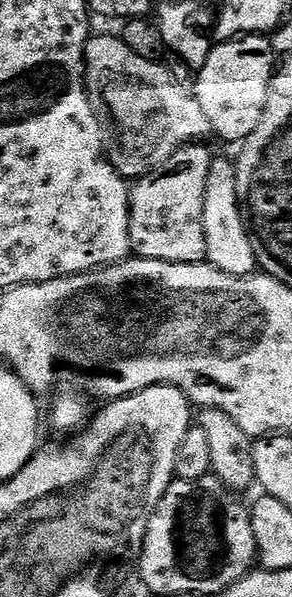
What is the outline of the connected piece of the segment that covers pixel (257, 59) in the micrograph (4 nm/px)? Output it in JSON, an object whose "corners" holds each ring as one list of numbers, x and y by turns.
{"corners":[[243,35,215,44,202,70,196,73,192,92,208,118,210,132,222,141,241,143,256,131,268,103,270,81,276,72,276,54,266,35]]}

